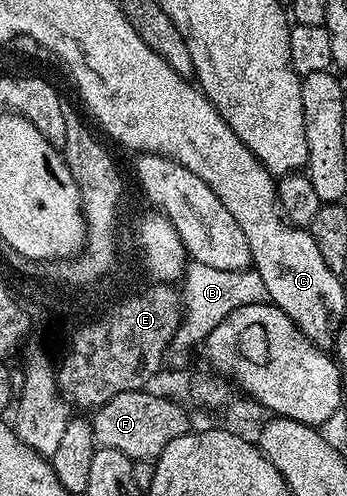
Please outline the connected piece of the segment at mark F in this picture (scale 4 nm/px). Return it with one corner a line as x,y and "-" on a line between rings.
141,389
117,394
93,414
94,440
101,448
115,449
134,461
156,459
172,439
191,432
192,418
178,405
177,400
150,395

